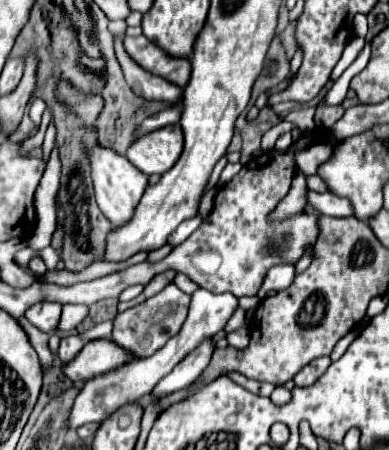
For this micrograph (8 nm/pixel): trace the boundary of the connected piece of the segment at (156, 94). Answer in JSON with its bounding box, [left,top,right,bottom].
[115,38,181,102]

